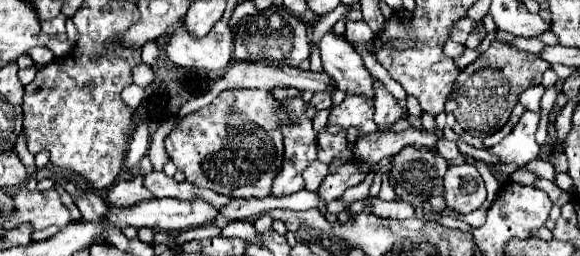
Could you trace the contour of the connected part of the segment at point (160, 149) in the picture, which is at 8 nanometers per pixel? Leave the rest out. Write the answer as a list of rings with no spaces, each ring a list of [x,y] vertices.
[[[172,113],[170,118],[166,122],[162,123],[158,127],[157,131],[151,136],[148,156],[155,171],[162,171],[163,166],[169,161],[164,141],[167,135],[169,135],[172,131],[173,123],[176,117],[177,113]]]

